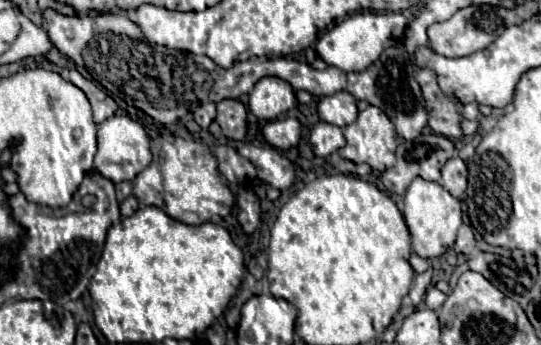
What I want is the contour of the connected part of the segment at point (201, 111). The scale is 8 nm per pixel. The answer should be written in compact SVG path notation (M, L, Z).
M209 102L201 104L194 112L194 120L204 130L208 130L210 124L214 121L217 109L216 104Z

